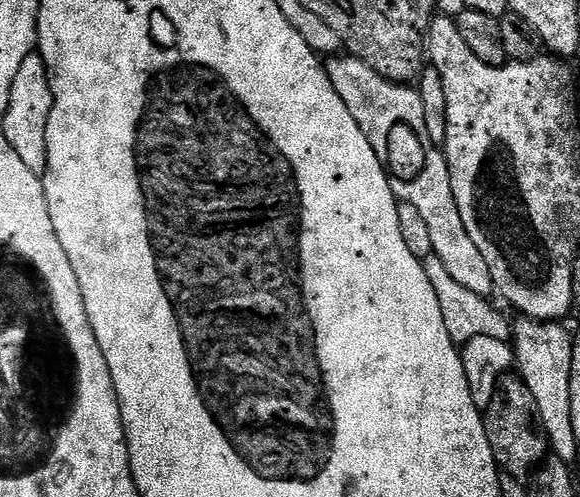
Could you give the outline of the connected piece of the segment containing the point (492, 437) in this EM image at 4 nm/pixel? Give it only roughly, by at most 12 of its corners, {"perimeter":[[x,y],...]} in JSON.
{"perimeter":[[520,374],[484,407],[487,441],[509,477],[546,458],[539,405]]}

